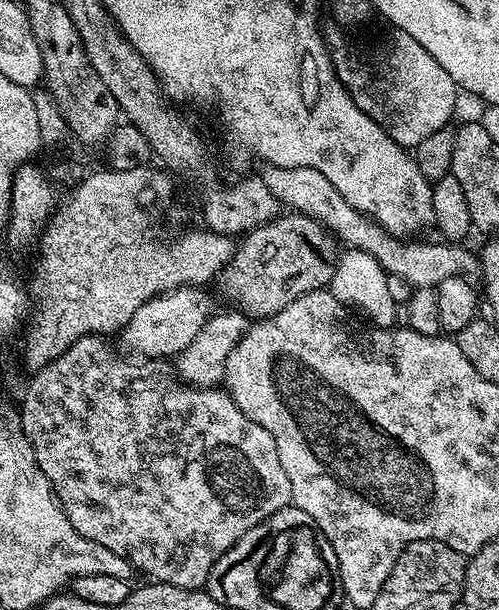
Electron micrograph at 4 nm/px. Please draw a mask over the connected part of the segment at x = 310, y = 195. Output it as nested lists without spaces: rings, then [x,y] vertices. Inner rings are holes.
[[[267,166],[262,171],[263,183],[277,196],[280,207],[291,212],[298,212],[317,220],[327,230],[332,238],[338,240],[344,247],[368,253],[373,260],[380,263],[387,274],[396,274],[412,288],[438,288],[441,280],[456,276],[478,275],[479,256],[473,249],[466,250],[463,244],[444,244],[442,241],[415,242],[419,240],[404,240],[402,237],[390,234],[384,226],[362,214],[353,204],[321,176],[315,168],[281,168]],[[343,242],[344,244],[343,244]],[[443,245],[443,246],[442,246]]]

